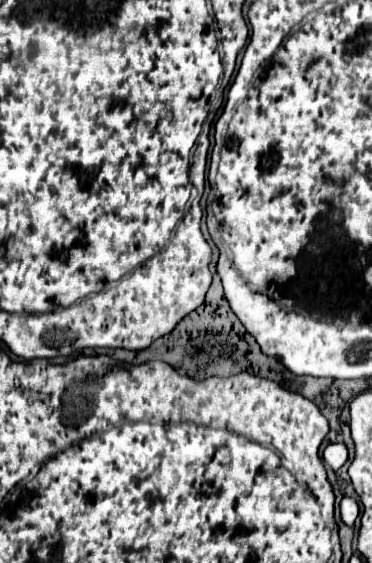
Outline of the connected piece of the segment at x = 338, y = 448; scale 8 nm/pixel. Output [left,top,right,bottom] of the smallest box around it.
[324,443,348,471]

